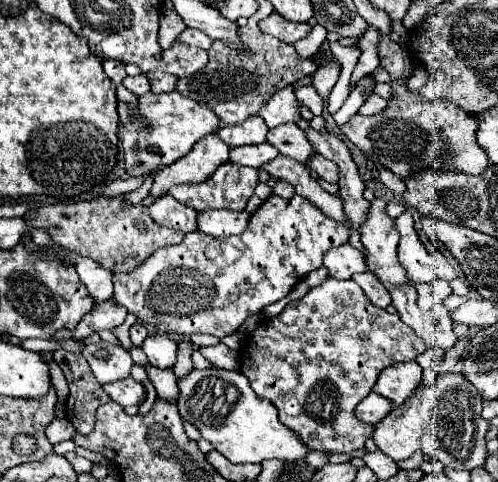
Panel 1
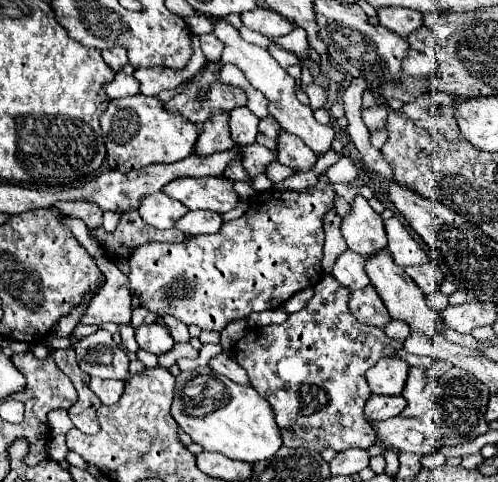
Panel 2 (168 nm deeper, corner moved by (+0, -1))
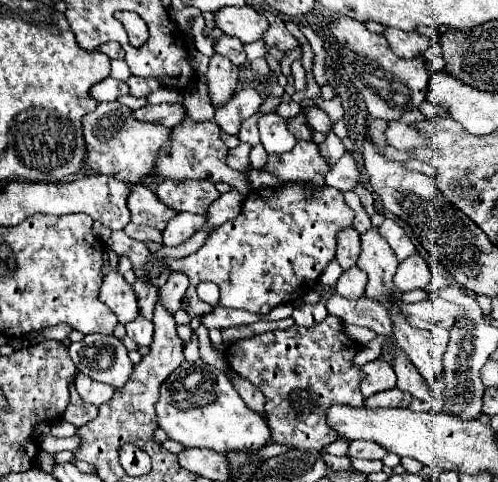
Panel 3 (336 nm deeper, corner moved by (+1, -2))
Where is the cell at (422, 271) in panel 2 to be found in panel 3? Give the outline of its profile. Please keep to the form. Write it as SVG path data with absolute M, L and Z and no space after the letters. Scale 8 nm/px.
M418 253L408 257L406 261L402 261L394 275L394 283L400 291L424 289L428 285L428 281L430 281L430 267Z

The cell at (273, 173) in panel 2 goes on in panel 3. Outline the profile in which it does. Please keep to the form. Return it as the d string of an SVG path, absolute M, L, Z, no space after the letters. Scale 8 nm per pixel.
M254 145L250 151L250 163L254 165L254 169L264 169L268 153L262 149L262 145Z

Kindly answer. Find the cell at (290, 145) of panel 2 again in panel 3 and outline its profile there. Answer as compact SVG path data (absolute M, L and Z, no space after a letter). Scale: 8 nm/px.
M278 113L260 115L258 129L260 141L268 153L286 153L296 145L294 135L286 129L286 123Z

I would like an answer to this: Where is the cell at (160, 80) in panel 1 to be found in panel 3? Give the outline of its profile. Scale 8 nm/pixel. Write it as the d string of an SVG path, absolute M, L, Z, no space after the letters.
M130 75L126 79L126 83L130 87L130 95L132 97L148 97L152 91L158 89L158 81L156 79L144 79L144 77Z

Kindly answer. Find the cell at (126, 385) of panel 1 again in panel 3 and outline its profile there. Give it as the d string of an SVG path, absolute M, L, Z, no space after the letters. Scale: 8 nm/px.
M78 373L76 379L74 379L74 387L78 391L78 395L86 401L86 403L92 403L92 405L102 405L106 401L112 399L114 395L114 389L110 385L104 385L104 383L96 383L94 379Z

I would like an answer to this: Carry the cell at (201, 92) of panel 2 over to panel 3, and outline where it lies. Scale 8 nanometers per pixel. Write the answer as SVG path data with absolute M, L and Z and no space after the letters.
M160 103L160 105L146 105L138 111L134 111L134 117L138 121L146 123L156 123L156 125L166 125L166 127L176 127L184 119L184 105L174 105L174 103Z

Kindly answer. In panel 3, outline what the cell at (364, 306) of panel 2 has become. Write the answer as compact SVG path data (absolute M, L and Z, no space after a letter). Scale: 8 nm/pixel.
M332 295L330 299L326 299L326 309L330 315L340 317L344 323L368 327L374 329L378 335L394 339L394 323L390 319L390 313L378 301L372 301L368 297L350 301L340 295Z

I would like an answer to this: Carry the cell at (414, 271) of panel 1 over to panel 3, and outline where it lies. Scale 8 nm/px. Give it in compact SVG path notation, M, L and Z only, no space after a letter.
M384 219L384 223L378 227L378 233L388 241L388 245L392 247L394 255L398 257L398 261L404 261L406 257L416 253L416 247L412 245L410 237L406 235L406 231L392 219Z

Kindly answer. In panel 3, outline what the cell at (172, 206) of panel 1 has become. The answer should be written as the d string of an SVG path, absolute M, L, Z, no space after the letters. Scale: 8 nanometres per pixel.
M130 185L130 195L126 199L128 209L132 213L132 223L148 225L152 229L164 231L168 221L176 215L174 209L162 205L154 191L146 189L146 185Z

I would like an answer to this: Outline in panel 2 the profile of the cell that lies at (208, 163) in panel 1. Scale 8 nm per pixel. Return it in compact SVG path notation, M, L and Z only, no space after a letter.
M221 112L221 114L215 114L213 118L209 118L205 124L203 124L203 132L195 144L195 154L203 154L203 156L209 156L209 154L215 154L219 150L227 150L227 148L233 148L235 144L231 142L229 138L229 128L227 128L227 114L229 112Z

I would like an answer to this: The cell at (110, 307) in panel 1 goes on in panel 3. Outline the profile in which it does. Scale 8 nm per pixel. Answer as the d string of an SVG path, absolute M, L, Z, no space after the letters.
M112 271L104 277L104 283L100 287L100 301L116 313L122 325L134 321L140 315L136 293L132 285L126 283L122 275L118 275L118 271Z

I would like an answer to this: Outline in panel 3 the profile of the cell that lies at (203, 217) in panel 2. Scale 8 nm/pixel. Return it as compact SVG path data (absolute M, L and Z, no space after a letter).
M188 212L178 213L162 233L164 235L164 245L166 247L176 247L176 245L188 241L204 223L206 223L204 215L192 215Z

